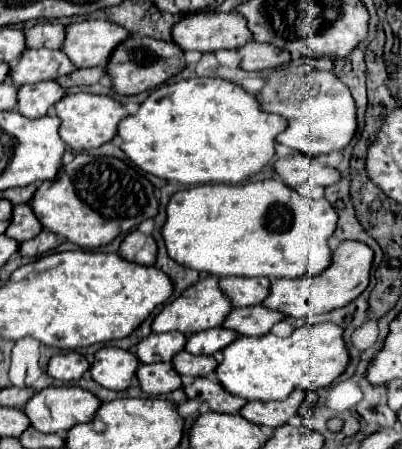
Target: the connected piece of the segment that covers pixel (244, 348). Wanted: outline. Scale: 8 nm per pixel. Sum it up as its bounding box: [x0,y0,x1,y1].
[216,324,350,400]

